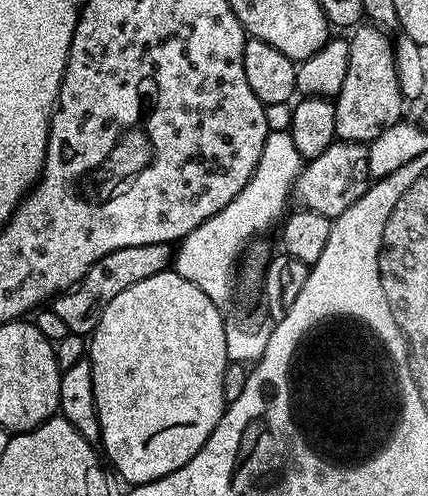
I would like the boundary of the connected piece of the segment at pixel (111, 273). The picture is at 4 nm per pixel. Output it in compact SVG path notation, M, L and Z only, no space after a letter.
M168 243L137 244L133 248L117 248L117 252L109 252L109 256L101 256L89 272L62 294L53 299L53 309L61 320L65 320L68 331L73 334L90 336L95 333L95 325L101 320L101 312L113 300L113 296L125 292L125 288L133 288L137 280L149 280L149 276L157 276L162 270L168 269L173 262L173 250Z

